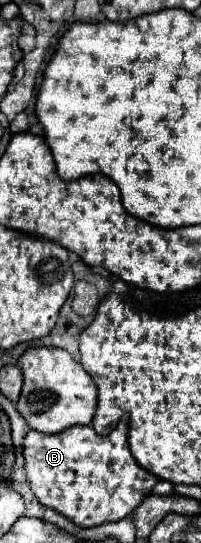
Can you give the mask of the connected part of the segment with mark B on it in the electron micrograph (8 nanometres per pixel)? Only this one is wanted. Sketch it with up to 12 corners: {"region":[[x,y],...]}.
{"region":[[128,422],[30,430],[36,498],[78,526],[126,518],[160,482]]}

